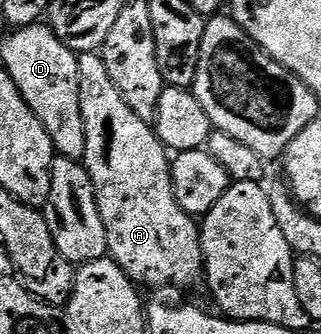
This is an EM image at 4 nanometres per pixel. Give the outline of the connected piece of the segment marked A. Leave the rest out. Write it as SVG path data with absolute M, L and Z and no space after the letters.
M99 52L81 53L79 59L80 106L86 127L86 151L82 164L92 180L112 260L117 261L122 271L126 271L126 275L140 287L149 285L152 289L164 289L167 285L177 285L180 289L188 289L199 281L201 284L204 256L200 227L197 218L184 211L174 195L169 150L156 136L155 128L149 122L138 119L138 115L130 111L126 99L118 95L118 87L114 87L114 79L110 79L110 71L106 71L103 56Z

